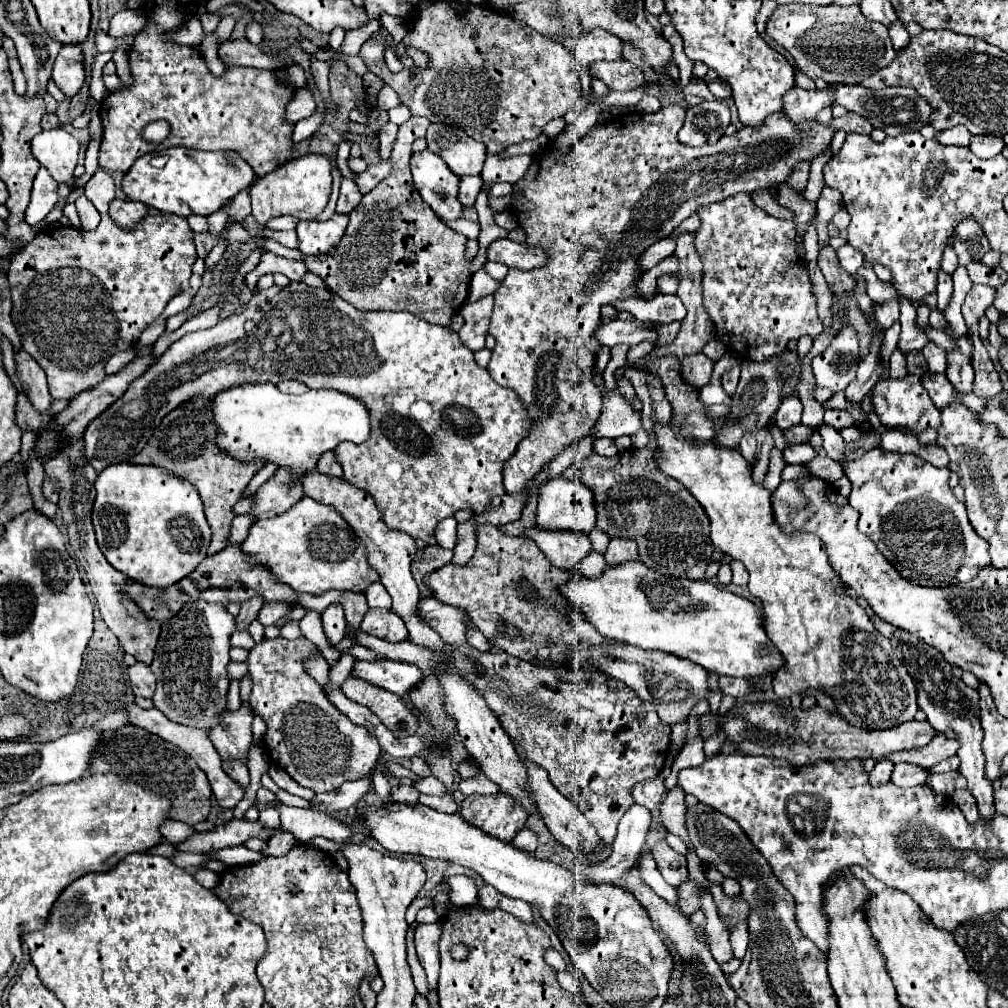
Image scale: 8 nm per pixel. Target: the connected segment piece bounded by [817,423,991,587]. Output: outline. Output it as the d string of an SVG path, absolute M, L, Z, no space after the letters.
M821 423L817 427L823 449L828 457L841 463L845 467L845 475L849 477L853 489L849 495L849 505L861 513L859 517L859 531L871 537L871 541L877 545L877 549L889 559L889 563L901 573L903 579L913 581L917 585L925 587L947 587L955 583L963 583L973 579L981 567L989 565L989 543L977 531L973 531L965 505L957 501L953 495L953 489L949 487L949 469L933 467L929 461L917 457L917 455L901 455L901 453L889 453L881 447L875 447L873 451L867 451L855 461L844 459L845 442L835 427L829 427L827 423Z

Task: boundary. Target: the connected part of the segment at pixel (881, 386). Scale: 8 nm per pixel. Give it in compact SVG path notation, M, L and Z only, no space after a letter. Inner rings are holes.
M907 375L903 379L881 379L873 389L871 389L871 403L875 415L881 419L883 425L887 427L905 427L909 433L917 435L919 431L933 427L937 429L941 425L941 413L937 407L933 407L933 401L929 399L921 377L919 375Z

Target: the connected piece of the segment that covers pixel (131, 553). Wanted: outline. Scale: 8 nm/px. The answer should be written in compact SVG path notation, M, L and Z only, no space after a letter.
M115 463L99 473L95 489L97 497L93 505L93 527L97 533L97 543L105 559L131 581L149 587L169 587L187 577L207 557L211 529L205 521L201 497L191 483L173 477L161 467Z

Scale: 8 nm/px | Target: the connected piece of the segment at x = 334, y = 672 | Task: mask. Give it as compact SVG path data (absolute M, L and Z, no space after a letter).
M343 651L341 653L341 659L339 659L339 663L329 671L329 677L331 677L331 685L333 687L341 687L341 683L349 677L349 673L351 673L351 665L353 665L353 655L351 653L347 653L347 651Z

